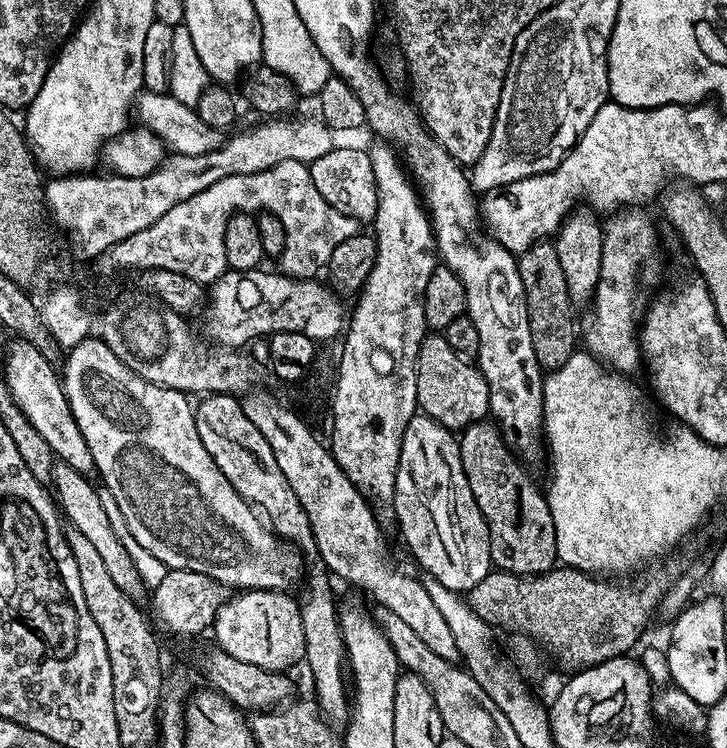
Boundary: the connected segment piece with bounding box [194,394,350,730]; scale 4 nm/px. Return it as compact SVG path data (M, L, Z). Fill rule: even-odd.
M208 394L201 404L195 405L198 438L206 446L206 454L214 458L218 470L226 474L226 482L238 490L244 501L262 513L273 532L281 540L297 549L307 569L308 585L304 588L304 597L299 597L302 614L302 634L304 635L303 663L308 663L308 672L316 683L314 699L320 706L324 719L333 729L343 730L348 726L350 715L350 692L346 687L346 653L344 651L344 633L341 617L336 617L336 604L332 598L332 588L328 585L330 573L320 557L314 534L311 532L310 520L306 510L290 488L290 483L282 474L277 459L261 430L254 426L243 413L241 401L232 394Z

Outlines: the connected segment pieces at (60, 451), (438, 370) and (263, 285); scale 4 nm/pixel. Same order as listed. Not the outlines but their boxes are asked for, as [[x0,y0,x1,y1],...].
[[2,339,96,474],[416,334,490,430],[204,271,346,349]]

